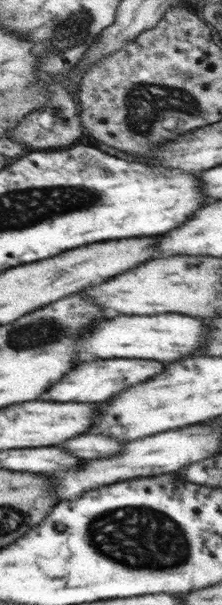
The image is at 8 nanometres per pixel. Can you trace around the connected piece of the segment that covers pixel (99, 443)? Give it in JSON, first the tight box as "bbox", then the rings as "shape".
{"bbox":[59,433,125,460],"shape":[[[87,433],[76,435],[59,446],[77,457],[90,460],[116,454],[124,445],[125,442],[109,439],[108,435]]]}

